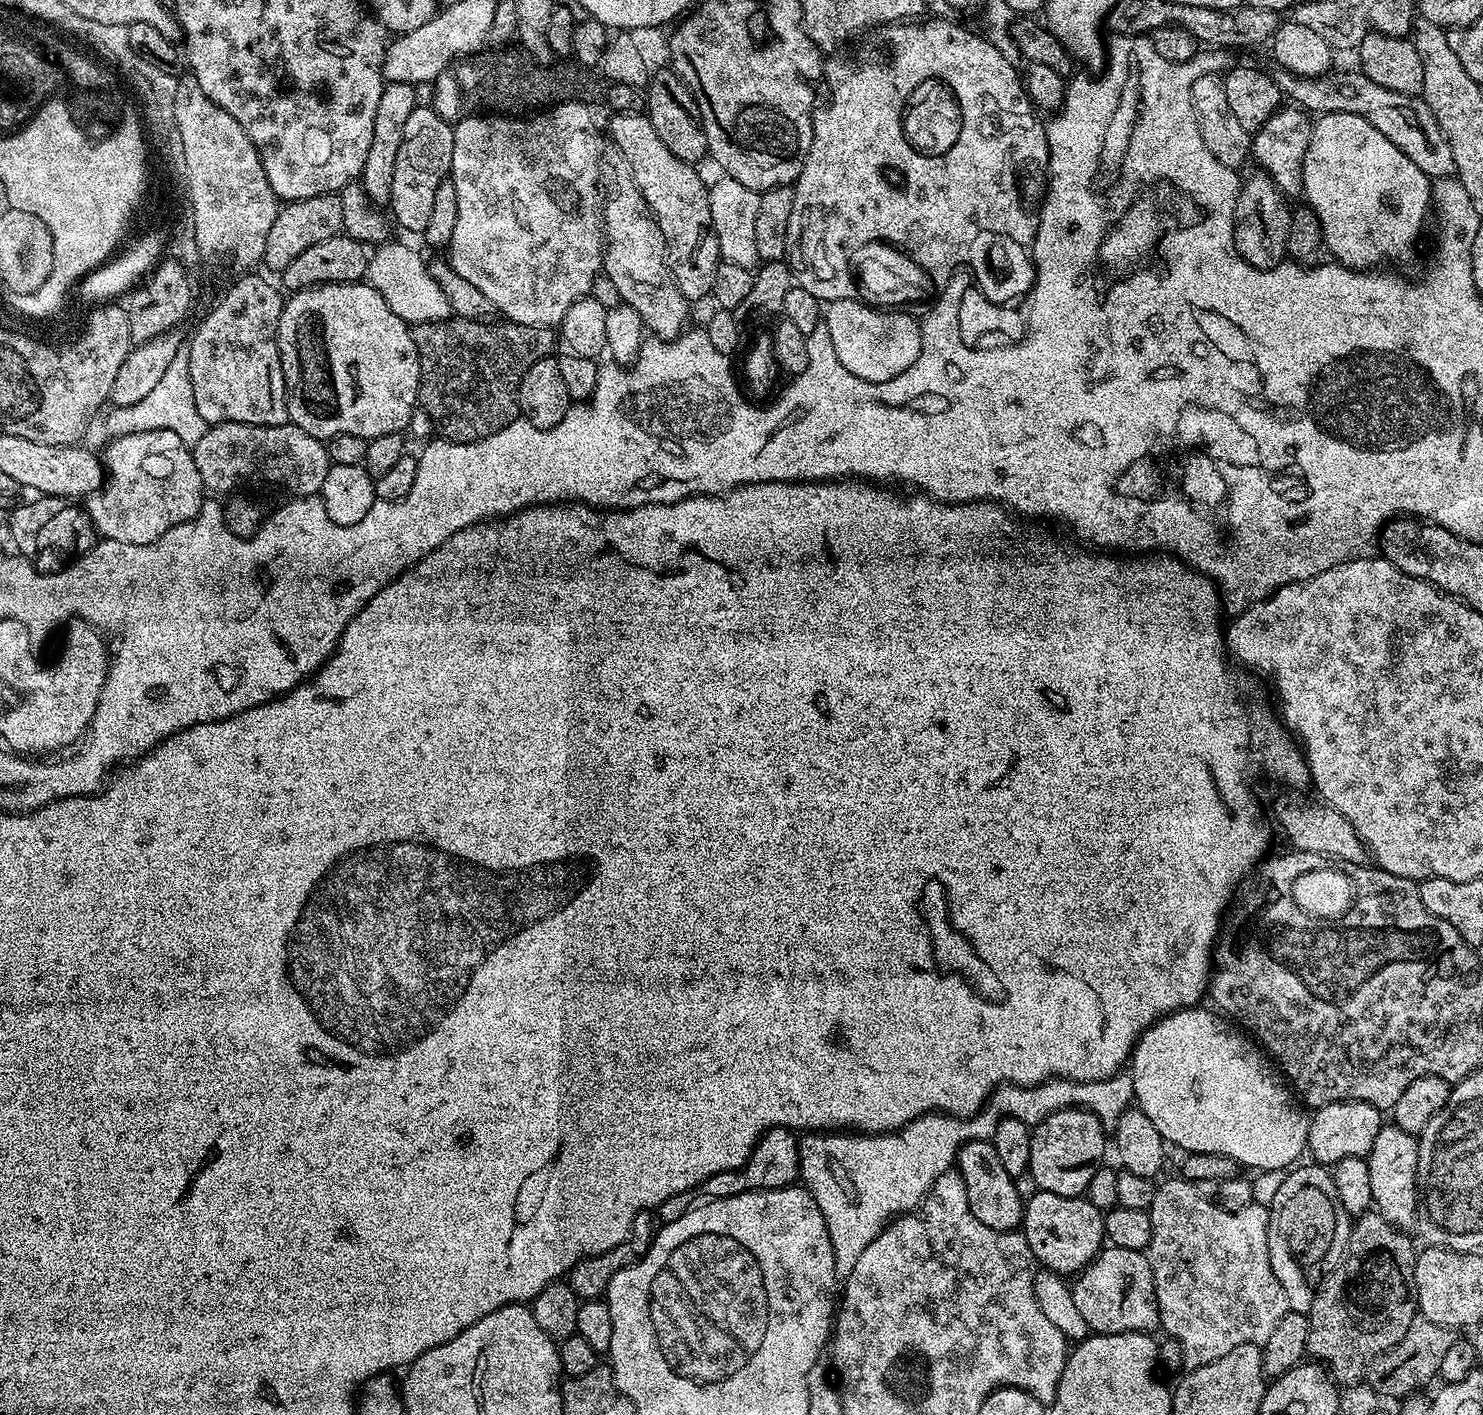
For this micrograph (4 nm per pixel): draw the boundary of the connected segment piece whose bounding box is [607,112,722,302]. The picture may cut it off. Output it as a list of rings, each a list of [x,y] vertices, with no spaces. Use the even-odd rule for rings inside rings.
[[[621,112],[613,115],[611,118],[613,120],[608,124],[609,133],[607,132],[607,135],[610,137],[610,140],[610,135],[612,135],[612,140],[616,143],[616,148],[620,151],[621,158],[628,163],[628,168],[632,171],[632,173],[630,173],[632,183],[636,185],[637,190],[642,194],[642,198],[648,204],[648,209],[650,209],[652,215],[655,216],[658,226],[662,230],[662,238],[666,238],[666,246],[668,247],[668,269],[671,270],[672,277],[676,279],[678,290],[682,290],[682,294],[689,302],[696,302],[696,300],[702,299],[703,296],[707,297],[714,286],[714,270],[718,270],[718,266],[722,263],[720,259],[720,251],[718,250],[718,238],[714,234],[714,226],[712,225],[712,219],[710,218],[710,202],[708,201],[709,185],[706,183],[706,180],[704,184],[703,178],[696,173],[696,171],[698,171],[697,165],[687,164],[685,160],[678,158],[678,154],[672,154],[670,152],[669,147],[666,146],[666,142],[662,142],[662,138],[658,138],[658,134],[654,130],[652,123],[648,121],[647,115],[634,112]]]

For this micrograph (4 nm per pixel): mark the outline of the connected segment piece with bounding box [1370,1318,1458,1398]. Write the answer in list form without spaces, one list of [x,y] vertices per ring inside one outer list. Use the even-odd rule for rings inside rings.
[[[1417,1318],[1413,1320],[1410,1330],[1406,1330],[1402,1342],[1398,1342],[1372,1363],[1370,1381],[1372,1380],[1373,1386],[1384,1396],[1403,1398],[1419,1393],[1423,1384],[1430,1383],[1432,1379],[1435,1381],[1439,1377],[1442,1358],[1446,1355],[1446,1350],[1454,1346],[1457,1338],[1453,1329]]]

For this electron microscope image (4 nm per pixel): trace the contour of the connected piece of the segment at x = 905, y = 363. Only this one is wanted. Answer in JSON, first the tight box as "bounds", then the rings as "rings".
{"bounds":[822,300,922,382],"rings":[[[833,300],[823,309],[822,324],[830,330],[830,342],[834,342],[834,351],[838,353],[838,362],[850,370],[858,378],[866,382],[890,382],[890,378],[898,378],[918,358],[922,350],[921,321],[915,320],[912,314],[904,310],[881,310],[879,307],[863,304],[861,300]]]}

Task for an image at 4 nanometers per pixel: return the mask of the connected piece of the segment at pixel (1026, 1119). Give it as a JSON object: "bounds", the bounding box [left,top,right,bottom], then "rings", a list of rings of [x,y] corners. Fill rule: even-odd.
{"bounds":[799,1070,1135,1278],"rings":[[[1121,1070],[1105,1080],[1048,1080],[1044,1084],[1032,1084],[1023,1088],[1021,1084],[1002,1084],[988,1098],[988,1103],[975,1116],[961,1118],[945,1116],[942,1112],[930,1112],[911,1120],[904,1128],[895,1132],[879,1134],[845,1134],[840,1130],[809,1132],[799,1137],[800,1174],[803,1187],[807,1188],[814,1202],[820,1204],[822,1218],[826,1218],[826,1230],[830,1234],[830,1246],[834,1246],[834,1266],[836,1275],[847,1278],[850,1270],[858,1263],[858,1258],[866,1246],[897,1214],[913,1211],[924,1203],[932,1184],[944,1172],[955,1165],[956,1154],[971,1140],[991,1141],[998,1122],[1004,1118],[1015,1118],[1018,1122],[1035,1126],[1058,1110],[1085,1108],[1095,1113],[1106,1126],[1115,1125],[1116,1119],[1135,1101],[1134,1078],[1131,1071]]]}

